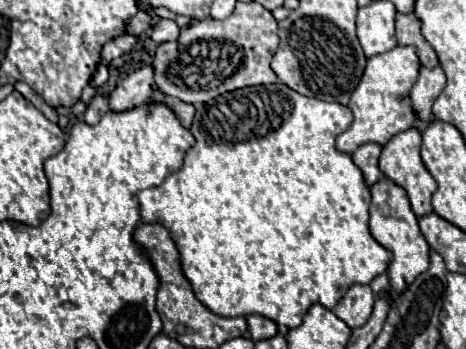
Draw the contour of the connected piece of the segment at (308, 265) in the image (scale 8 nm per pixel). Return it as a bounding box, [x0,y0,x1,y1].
[137,84,393,328]

